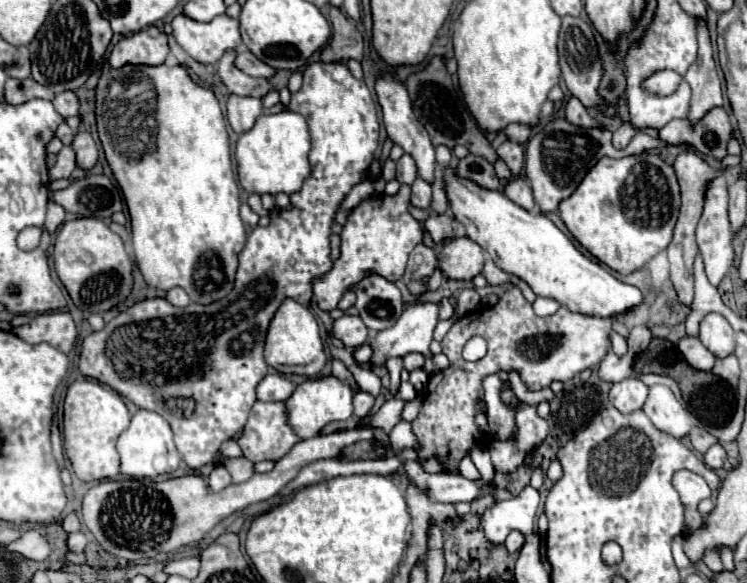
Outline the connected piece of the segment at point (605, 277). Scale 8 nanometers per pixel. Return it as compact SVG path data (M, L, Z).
M453 169L445 173L445 191L455 219L467 229L467 237L479 243L499 269L523 279L535 295L551 297L569 311L595 317L619 317L645 301L635 285L619 281L601 263L585 257L543 213L525 211L501 191L489 191L461 179Z

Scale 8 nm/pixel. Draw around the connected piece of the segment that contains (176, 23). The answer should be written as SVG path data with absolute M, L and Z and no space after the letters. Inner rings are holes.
M185 15L173 19L173 37L199 63L217 63L227 49L241 47L239 19L219 15L211 23L199 23Z

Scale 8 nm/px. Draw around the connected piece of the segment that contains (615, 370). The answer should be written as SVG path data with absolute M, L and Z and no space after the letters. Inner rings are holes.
M609 351L599 365L599 377L609 383L623 381L631 375L633 375L633 361L625 361L625 359L617 357L613 351Z

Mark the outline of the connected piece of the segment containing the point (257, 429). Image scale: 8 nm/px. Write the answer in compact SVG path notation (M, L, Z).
M257 401L249 413L249 421L237 439L243 455L251 461L279 461L301 439L287 425L283 403Z

